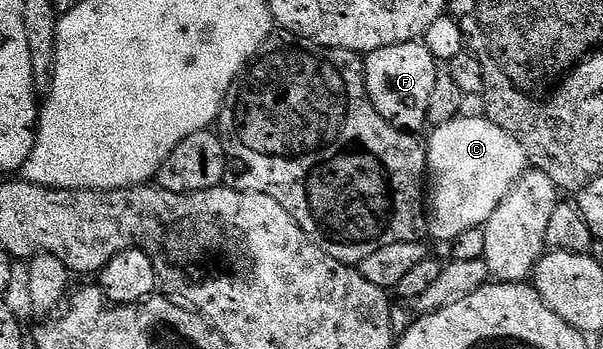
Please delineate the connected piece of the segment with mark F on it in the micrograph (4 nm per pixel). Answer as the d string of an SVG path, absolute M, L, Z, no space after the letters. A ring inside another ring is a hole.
M424 43L385 46L384 49L366 53L363 60L363 86L370 103L373 102L373 98L377 98L397 108L393 110L391 124L397 131L419 134L422 133L422 128L428 127L429 98L433 98L433 90L440 87L440 71L440 65Z

